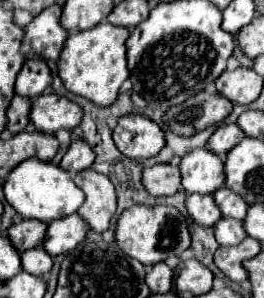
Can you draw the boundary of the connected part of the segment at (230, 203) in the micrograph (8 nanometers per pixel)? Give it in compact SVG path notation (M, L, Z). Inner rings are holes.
M221 187L213 197L215 197L215 203L219 205L223 217L233 217L239 221L245 217L247 203L241 197L237 197L233 191L229 191L227 187Z

